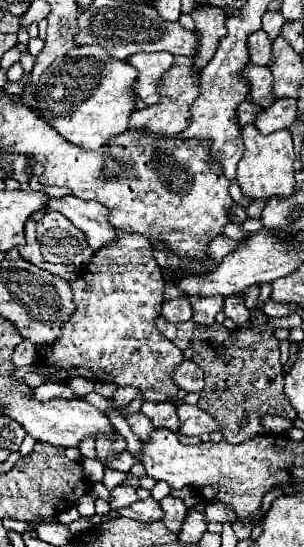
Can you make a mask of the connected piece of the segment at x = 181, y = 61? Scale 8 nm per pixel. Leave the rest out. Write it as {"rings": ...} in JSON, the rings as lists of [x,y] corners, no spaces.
{"rings":[[[174,57],[172,67],[162,75],[160,79],[160,101],[156,105],[148,105],[144,109],[136,109],[130,115],[130,125],[128,129],[144,129],[146,133],[156,133],[156,135],[164,135],[164,137],[174,137],[176,133],[180,133],[184,129],[184,125],[188,125],[188,109],[192,105],[192,101],[198,97],[198,73],[192,71],[192,59],[190,57]]]}

